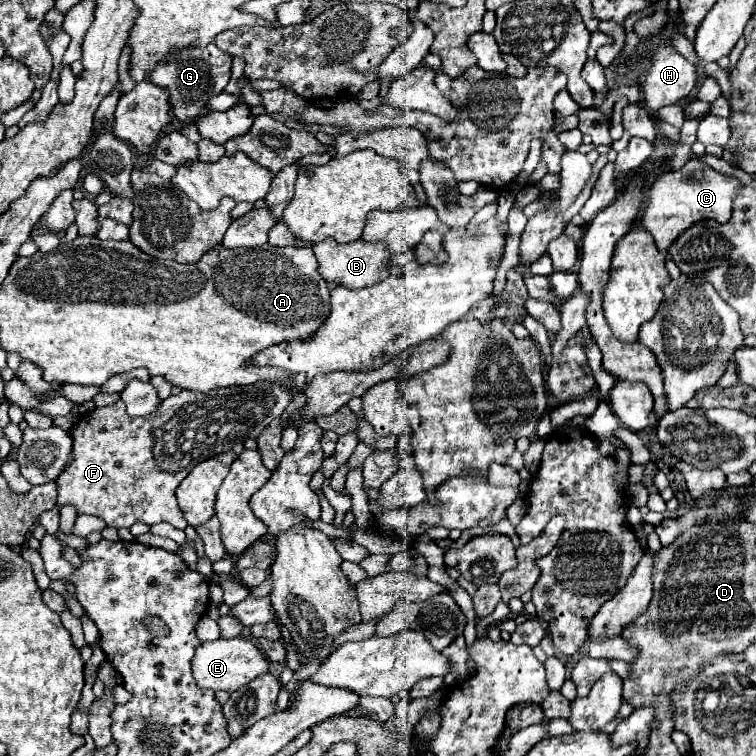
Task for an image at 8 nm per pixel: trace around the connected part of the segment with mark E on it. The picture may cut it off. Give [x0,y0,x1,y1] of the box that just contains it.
[192,635,268,693]

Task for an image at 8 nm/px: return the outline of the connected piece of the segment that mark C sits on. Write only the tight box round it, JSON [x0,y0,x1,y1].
[640,161,740,253]

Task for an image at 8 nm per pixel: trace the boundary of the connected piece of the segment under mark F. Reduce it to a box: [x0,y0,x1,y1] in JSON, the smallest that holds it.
[56,381,296,529]

